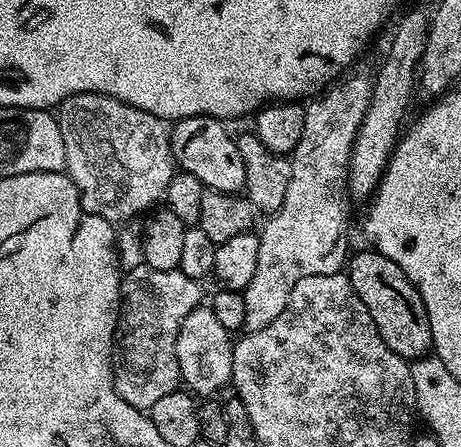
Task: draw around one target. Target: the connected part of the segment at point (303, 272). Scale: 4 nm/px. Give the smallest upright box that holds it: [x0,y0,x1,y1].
[242,73,372,333]

